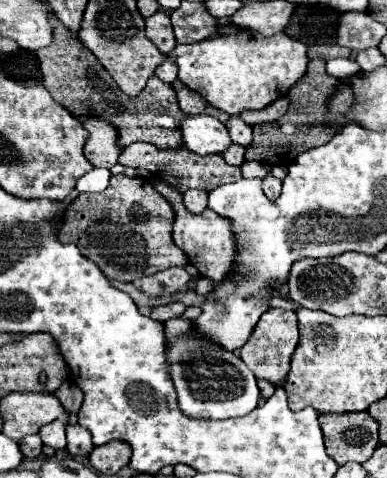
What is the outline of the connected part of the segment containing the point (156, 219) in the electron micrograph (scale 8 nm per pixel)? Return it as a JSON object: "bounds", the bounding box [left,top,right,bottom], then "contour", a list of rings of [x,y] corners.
{"bounds":[60,175,188,283],"contour":[[[114,175],[110,177],[110,185],[102,193],[88,193],[78,195],[66,209],[66,215],[62,219],[60,239],[76,243],[78,249],[94,261],[100,271],[114,281],[128,281],[134,283],[142,277],[148,277],[152,273],[164,271],[168,267],[184,267],[188,261],[184,257],[184,251],[176,247],[172,241],[172,225],[174,225],[174,211],[168,201],[156,189],[152,183],[144,177],[126,177],[126,175]]]}

